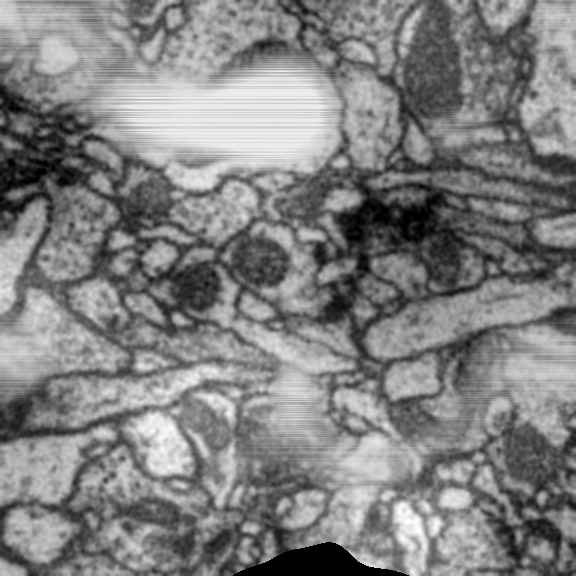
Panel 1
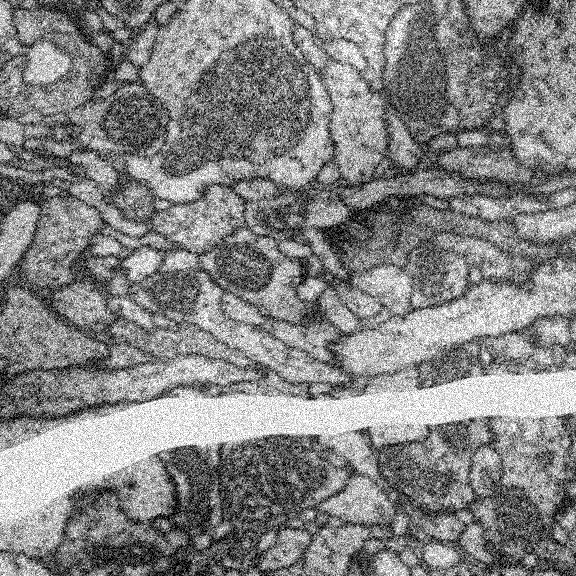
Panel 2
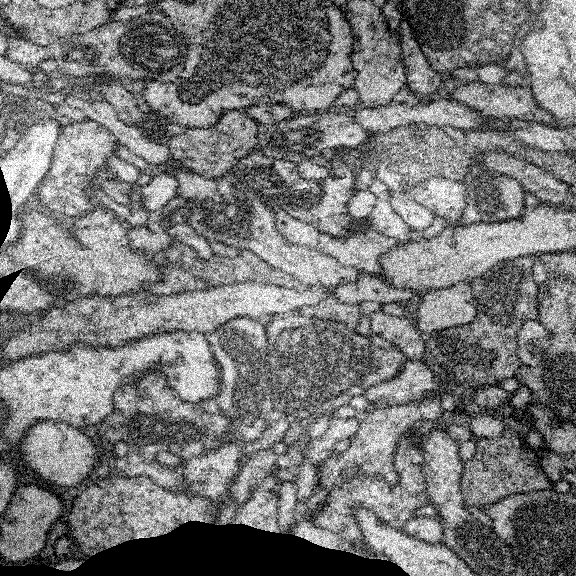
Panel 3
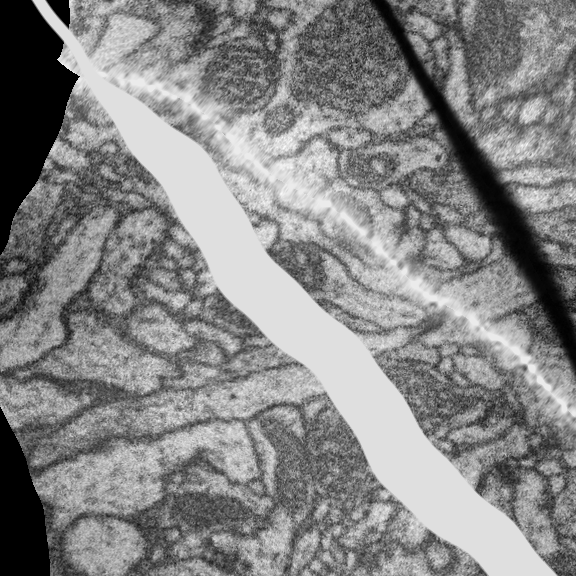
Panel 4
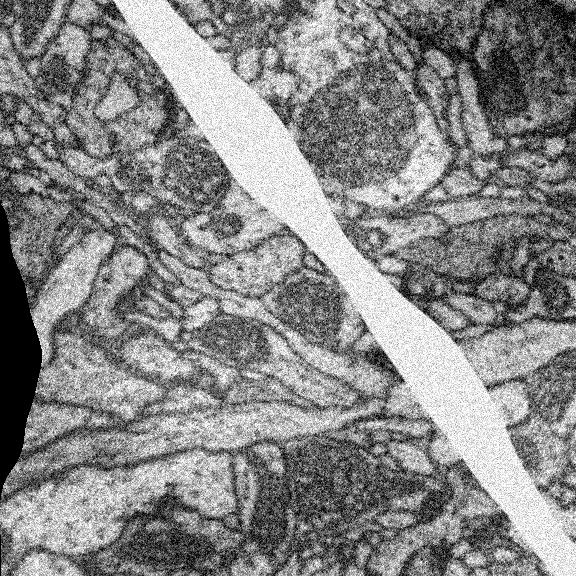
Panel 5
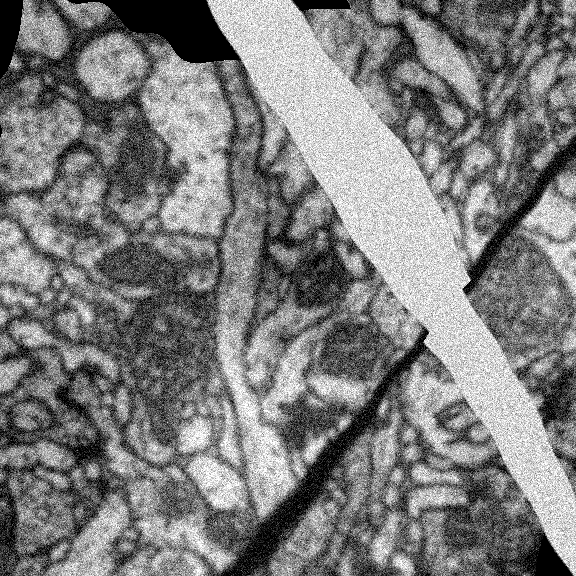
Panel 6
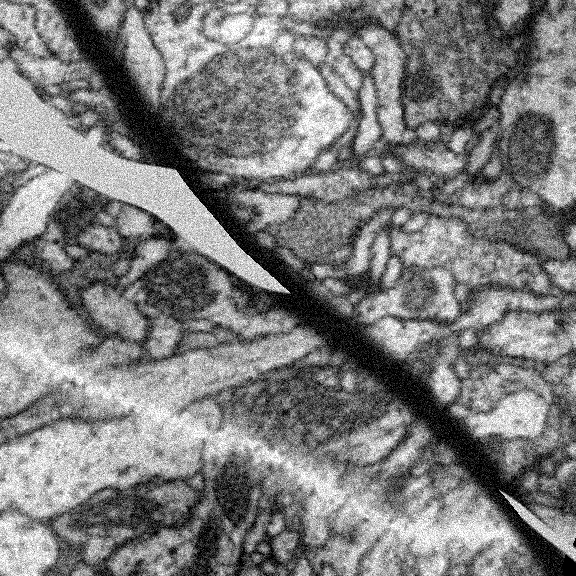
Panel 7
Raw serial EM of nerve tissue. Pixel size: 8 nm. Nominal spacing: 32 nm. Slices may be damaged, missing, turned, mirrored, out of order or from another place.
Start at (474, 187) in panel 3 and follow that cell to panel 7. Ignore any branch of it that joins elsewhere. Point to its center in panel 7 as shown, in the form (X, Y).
(427, 294)

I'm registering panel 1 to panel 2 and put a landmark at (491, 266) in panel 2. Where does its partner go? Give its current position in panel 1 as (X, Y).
(509, 264)

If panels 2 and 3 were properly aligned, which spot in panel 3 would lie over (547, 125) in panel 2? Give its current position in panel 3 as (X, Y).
(567, 60)

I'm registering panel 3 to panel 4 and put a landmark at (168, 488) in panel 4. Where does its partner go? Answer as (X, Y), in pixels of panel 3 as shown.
(118, 402)

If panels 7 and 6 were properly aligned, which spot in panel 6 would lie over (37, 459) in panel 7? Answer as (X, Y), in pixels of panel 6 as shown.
(201, 97)

